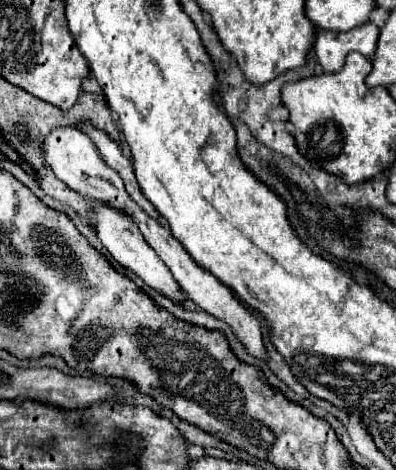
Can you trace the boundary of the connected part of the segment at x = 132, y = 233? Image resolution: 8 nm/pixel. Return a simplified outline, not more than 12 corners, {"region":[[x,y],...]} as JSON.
{"region":[[94,203],[94,229],[128,271],[178,305],[188,295],[124,213]]}

